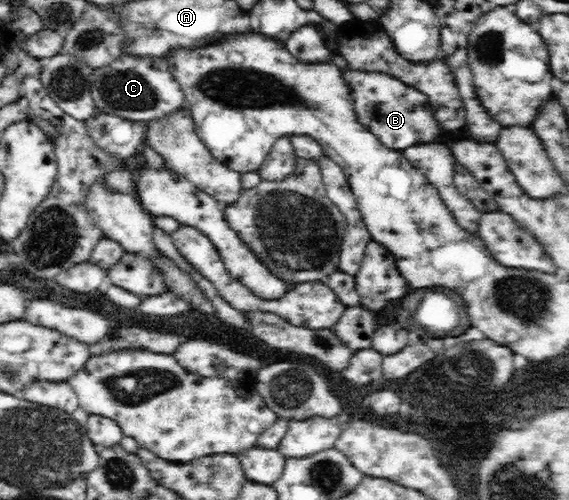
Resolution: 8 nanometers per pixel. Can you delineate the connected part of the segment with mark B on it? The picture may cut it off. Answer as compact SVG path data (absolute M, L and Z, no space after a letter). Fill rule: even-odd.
M346 68L345 82L354 98L354 110L361 124L366 125L381 144L391 149L405 149L423 143L443 143L447 135L440 131L429 100L423 93L408 87L383 72L359 72Z

